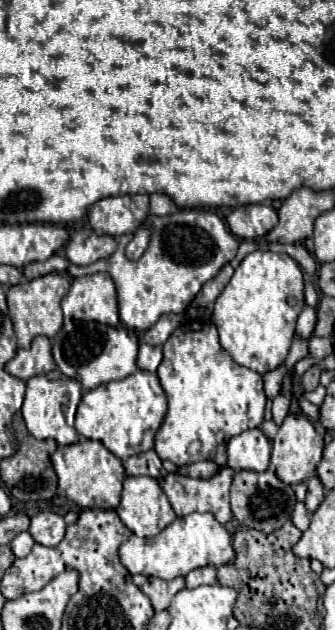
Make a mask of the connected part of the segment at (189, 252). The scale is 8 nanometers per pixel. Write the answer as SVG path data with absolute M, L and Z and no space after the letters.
M181 209L179 213L167 217L149 215L149 223L153 223L153 235L141 259L129 261L125 257L125 245L133 239L133 235L127 233L117 237L119 245L111 257L95 261L87 267L69 267L71 277L83 277L99 271L109 273L117 287L119 317L125 327L135 331L147 331L153 323L157 323L159 315L185 313L201 287L213 279L239 249L239 239L235 239L235 235L215 213L205 209Z

